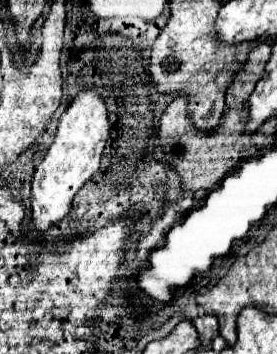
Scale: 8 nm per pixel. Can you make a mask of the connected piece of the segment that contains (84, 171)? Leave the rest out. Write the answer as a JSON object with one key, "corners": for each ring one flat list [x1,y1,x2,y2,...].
{"corners":[[92,89,80,91,78,97,66,109,66,113,60,117,56,139,48,149,44,161,34,171,30,197,32,219,28,225,32,231,46,231,70,213,74,195,98,171,100,157,108,137,110,137,110,123,104,101]]}

